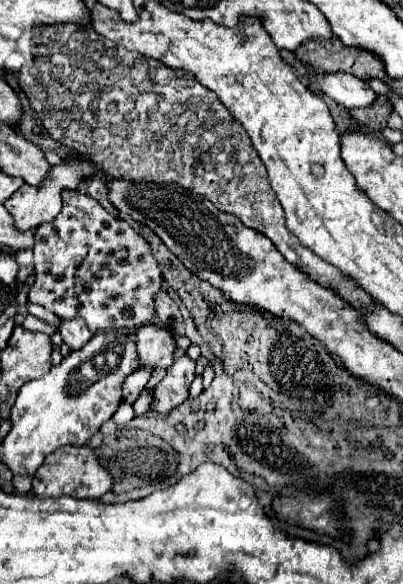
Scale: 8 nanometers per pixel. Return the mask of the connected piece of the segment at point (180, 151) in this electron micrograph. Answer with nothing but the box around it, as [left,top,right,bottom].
[17,25,373,307]

